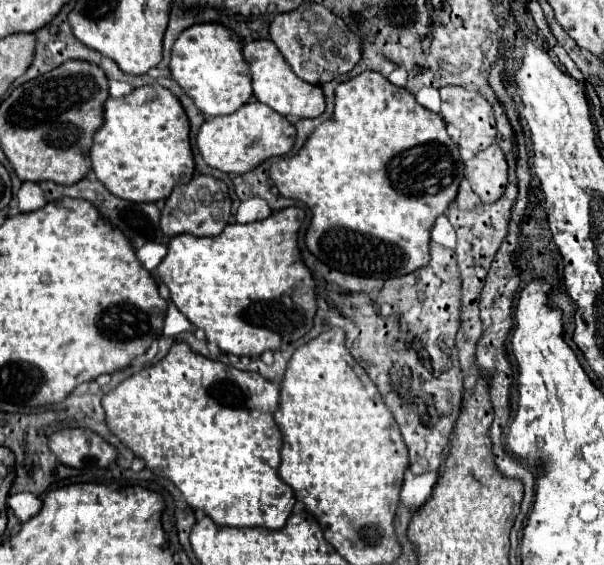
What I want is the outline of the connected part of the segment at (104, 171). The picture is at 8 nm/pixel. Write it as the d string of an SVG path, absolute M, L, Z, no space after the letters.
M160 84L136 88L122 98L108 98L104 102L104 122L90 146L92 170L106 190L118 198L128 202L164 200L174 186L190 182L194 174L188 132L188 118L180 102Z

